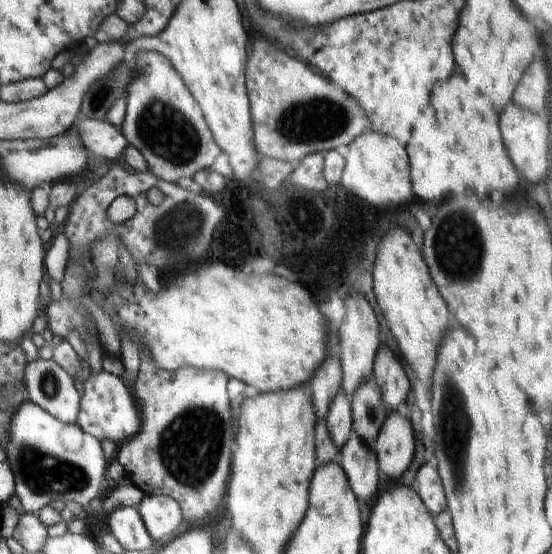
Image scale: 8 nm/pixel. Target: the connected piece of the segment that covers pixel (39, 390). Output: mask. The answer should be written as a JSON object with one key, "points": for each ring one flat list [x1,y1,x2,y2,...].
{"points":[[37,358,27,363,27,399,59,421,77,421,81,396,73,378,52,359]]}

